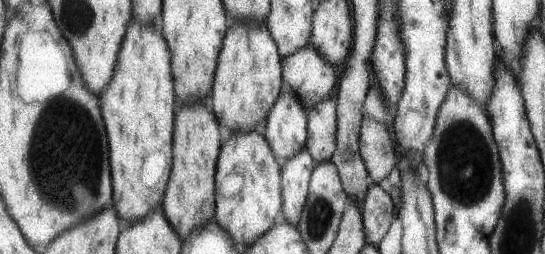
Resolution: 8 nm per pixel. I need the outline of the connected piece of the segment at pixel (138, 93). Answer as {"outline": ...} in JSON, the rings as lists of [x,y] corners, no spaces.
{"outline":[[[129,20],[116,53],[111,77],[98,96],[110,157],[111,204],[121,224],[139,220],[155,206],[161,205],[172,160],[172,131],[176,109],[173,76],[170,69],[170,53],[161,30],[155,30],[151,22],[143,22],[143,32],[141,32],[139,20]]]}

